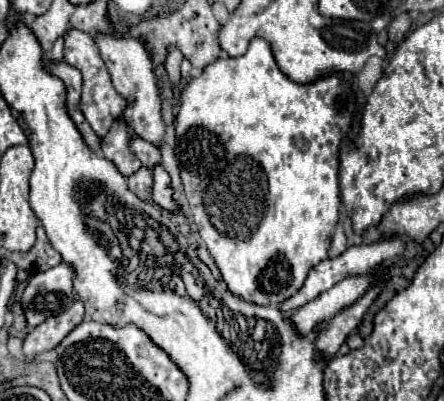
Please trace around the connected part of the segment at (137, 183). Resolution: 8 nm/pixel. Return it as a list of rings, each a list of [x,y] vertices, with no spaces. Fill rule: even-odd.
[[[142,167],[138,169],[134,175],[128,177],[128,187],[130,191],[134,191],[140,199],[150,199],[150,187],[152,187],[152,179],[150,179],[150,169]]]

